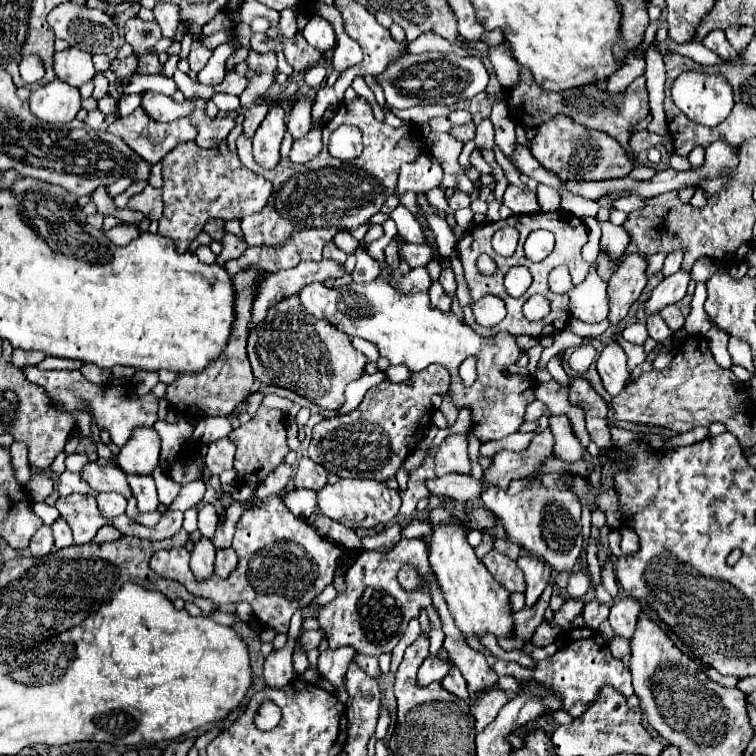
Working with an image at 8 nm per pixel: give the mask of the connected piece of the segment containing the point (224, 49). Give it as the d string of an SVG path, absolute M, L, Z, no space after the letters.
M233 41L218 46L205 67L198 73L198 81L211 86L220 84L226 75L226 61L235 50Z

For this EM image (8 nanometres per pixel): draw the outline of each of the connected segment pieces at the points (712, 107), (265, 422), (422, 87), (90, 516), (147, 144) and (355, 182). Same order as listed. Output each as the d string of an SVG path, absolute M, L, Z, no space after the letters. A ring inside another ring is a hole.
M683 72L671 88L675 106L693 122L703 126L721 124L734 106L729 82L717 74Z
M259 408L247 424L241 424L239 428L229 432L229 440L237 446L237 454L235 454L237 484L241 484L241 480L243 480L245 486L249 486L253 490L253 494L265 482L265 478L277 466L283 464L285 456L289 454L289 446L285 442L285 438L287 438L285 422L287 422L287 418L281 410L277 410L277 408Z
M441 52L405 54L393 68L387 68L377 82L383 86L385 100L391 108L411 108L417 104L455 104L485 90L489 74L477 56L455 56Z
M69 494L59 498L55 506L60 515L69 522L75 544L87 544L105 524L105 518L97 510L97 502L93 496Z
M137 108L125 118L117 118L111 132L121 136L129 148L149 160L149 164L161 162L177 144L197 138L197 128L191 124L191 114L179 118L177 122L161 124L151 120L143 108Z
M357 96L355 100L345 100L335 118L325 124L323 128L323 150L321 154L307 162L307 164L293 164L289 160L281 160L275 170L263 170L255 164L251 156L251 140L245 136L239 136L237 140L237 154L241 162L251 168L253 172L261 174L273 184L273 196L269 196L269 202L259 214L245 216L241 220L241 230L245 234L245 240L249 246L273 246L281 248L291 240L293 232L309 230L309 228L343 228L351 232L353 228L369 222L373 214L381 210L381 206L387 202L387 198L395 192L397 176L401 164L409 164L419 160L423 152L427 152L425 146L419 146L415 142L415 124L405 122L401 128L393 128L373 116L371 104ZM341 124L353 124L363 130L363 154L355 160L335 160L327 152L329 136L335 128Z

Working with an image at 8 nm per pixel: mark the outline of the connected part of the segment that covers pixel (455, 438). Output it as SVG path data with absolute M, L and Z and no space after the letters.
M465 434L447 436L435 454L435 476L445 476L451 472L459 472L459 474L471 472Z

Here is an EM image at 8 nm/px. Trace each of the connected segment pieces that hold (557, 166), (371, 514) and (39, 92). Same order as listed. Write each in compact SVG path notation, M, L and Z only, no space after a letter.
M553 116L553 120L541 124L535 138L529 143L529 149L547 170L555 172L563 180L625 178L635 168L635 162L627 156L617 140L613 140L605 132L589 130L569 120L567 116Z
M341 478L337 484L333 484L333 486L327 484L325 488L317 490L317 506L325 516L329 516L345 526L371 528L379 522L383 522L383 524L391 522L399 512L401 498L399 498L399 492L391 490L385 482L363 480L363 478L355 478L355 480Z
M53 80L31 92L31 112L47 124L67 124L81 110L81 94L77 88Z

